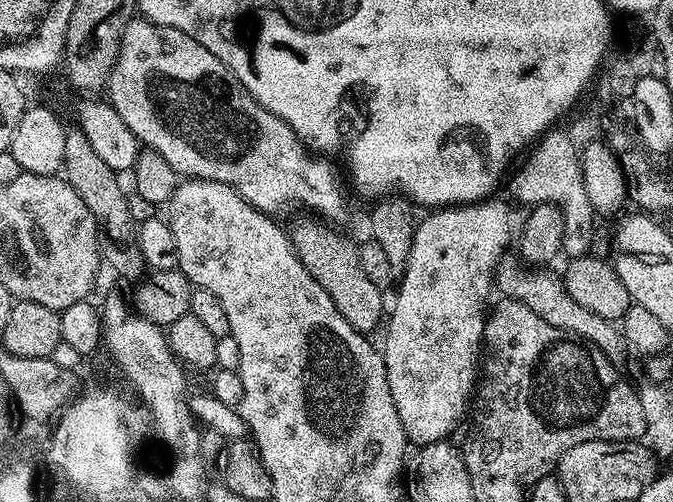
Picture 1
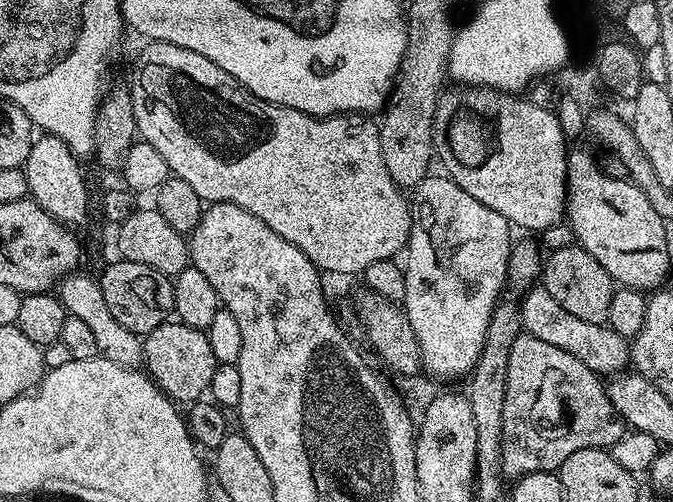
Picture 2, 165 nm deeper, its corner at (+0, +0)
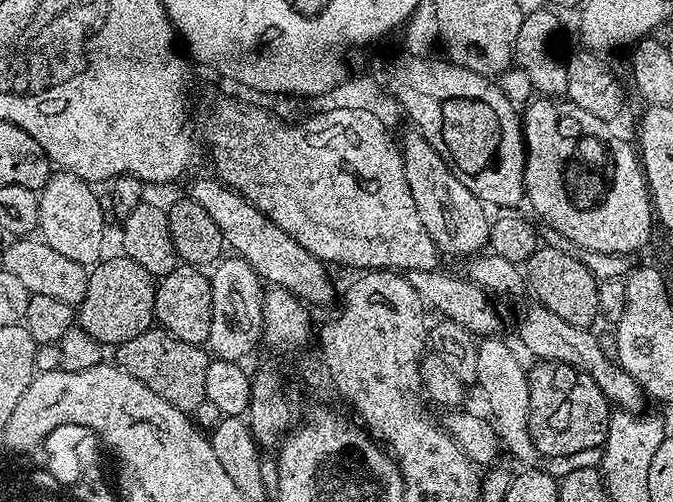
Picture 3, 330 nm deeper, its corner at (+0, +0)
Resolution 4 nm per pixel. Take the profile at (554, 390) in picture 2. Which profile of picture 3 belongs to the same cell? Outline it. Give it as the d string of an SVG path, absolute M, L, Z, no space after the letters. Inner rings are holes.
M536 362L533 365L528 372L529 432L541 455L570 455L587 448L600 448L608 436L610 403L594 378L569 364Z

